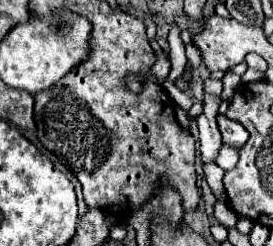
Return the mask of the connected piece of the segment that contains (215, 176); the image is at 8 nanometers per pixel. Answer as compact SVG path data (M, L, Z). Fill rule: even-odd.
M209 162L209 166L203 166L203 168L205 168L205 180L207 180L207 184L215 194L217 201L225 202L226 194L222 183L225 170L221 170L215 162Z

